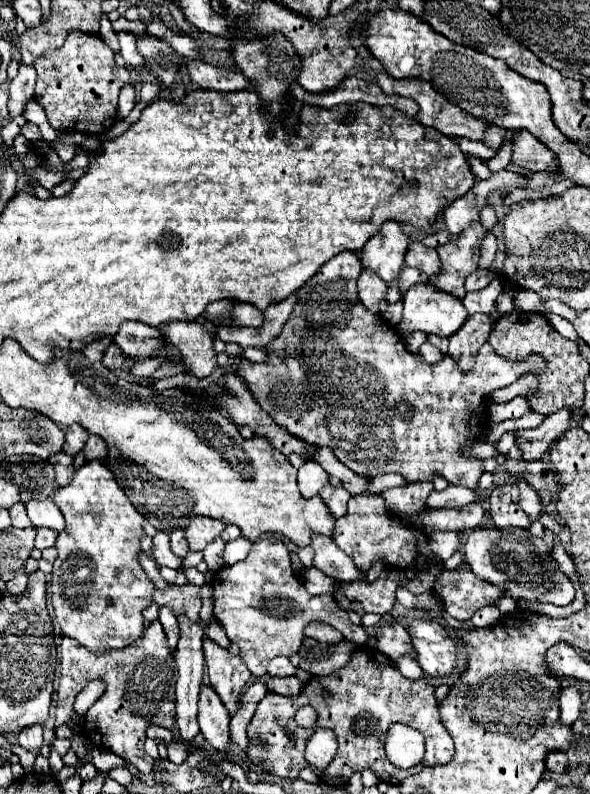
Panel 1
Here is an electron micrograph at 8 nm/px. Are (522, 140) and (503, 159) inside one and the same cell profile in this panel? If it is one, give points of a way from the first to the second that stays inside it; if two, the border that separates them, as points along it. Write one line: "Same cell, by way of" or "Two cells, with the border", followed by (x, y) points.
Two cells, with the border (512, 164), (513, 147), (511, 147), (511, 141), (513, 141), (513, 135), (515, 135), (515, 133), (517, 133), (517, 131), (520, 130)

